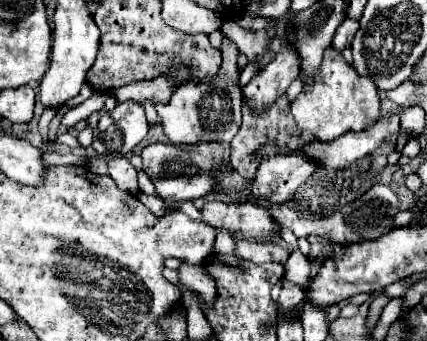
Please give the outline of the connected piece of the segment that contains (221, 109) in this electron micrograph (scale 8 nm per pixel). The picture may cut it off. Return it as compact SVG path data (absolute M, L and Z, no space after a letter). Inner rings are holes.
M224 36L222 44L222 66L212 80L200 80L182 84L176 88L168 104L156 104L158 116L162 118L164 134L172 144L196 144L196 142L230 142L242 124L242 90L238 86L236 68L238 48Z

